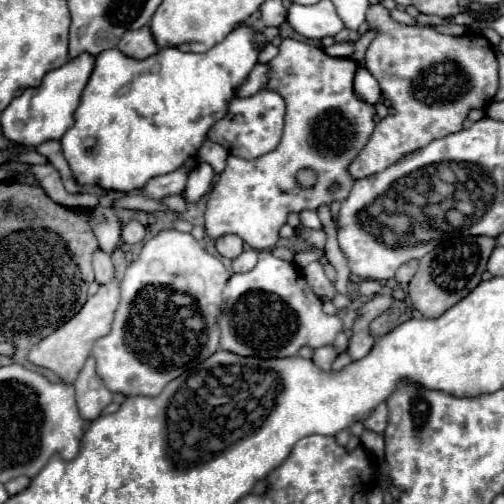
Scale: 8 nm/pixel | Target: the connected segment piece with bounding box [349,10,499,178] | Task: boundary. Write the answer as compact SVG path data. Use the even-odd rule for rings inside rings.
M389 10L387 26L375 34L365 52L365 62L397 114L388 115L375 126L367 146L349 166L353 178L379 174L433 140L463 130L469 110L487 108L499 84L497 56L485 36L447 36L427 26L405 26L395 22Z

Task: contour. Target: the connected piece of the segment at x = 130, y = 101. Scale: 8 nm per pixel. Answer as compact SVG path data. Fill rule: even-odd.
M243 22L235 26L223 42L203 54L181 52L179 48L169 46L147 60L135 60L117 48L103 50L97 56L91 78L81 94L83 102L79 102L75 110L75 124L61 138L65 160L69 162L77 184L131 192L143 188L149 178L173 172L187 158L195 156L207 140L211 124L227 114L227 104L237 96L237 88L249 78L257 64L261 48L255 38L259 32L261 28Z

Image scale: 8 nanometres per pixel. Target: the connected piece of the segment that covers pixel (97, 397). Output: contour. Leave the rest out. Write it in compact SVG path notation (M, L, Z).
M87 358L73 386L77 390L77 406L79 406L79 414L83 420L99 418L101 412L111 404L113 394L105 388L101 378L97 376L93 358Z

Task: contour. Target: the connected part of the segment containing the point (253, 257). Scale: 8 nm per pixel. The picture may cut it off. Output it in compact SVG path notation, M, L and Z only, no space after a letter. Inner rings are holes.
M245 250L233 260L233 272L249 272L257 264L257 250Z

